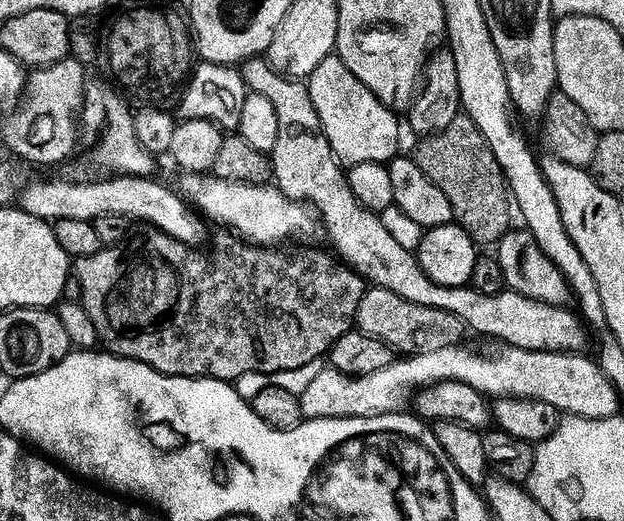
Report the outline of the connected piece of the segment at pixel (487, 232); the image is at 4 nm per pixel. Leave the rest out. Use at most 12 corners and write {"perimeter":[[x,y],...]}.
{"perimeter":[[460,116],[413,159],[477,247],[512,229],[508,181]]}

